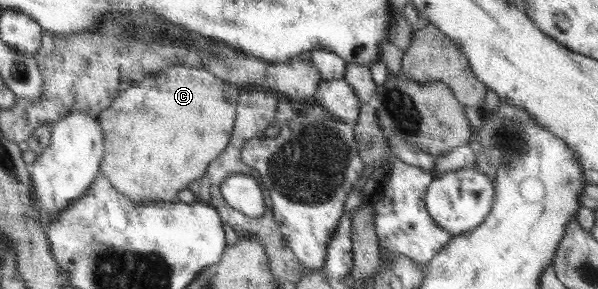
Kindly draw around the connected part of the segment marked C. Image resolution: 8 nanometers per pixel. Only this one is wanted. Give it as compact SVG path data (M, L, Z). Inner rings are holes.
M176 65L117 91L112 104L97 116L104 136L104 155L100 172L132 204L174 202L181 190L199 180L231 139L236 118L236 98L240 86L192 65Z

